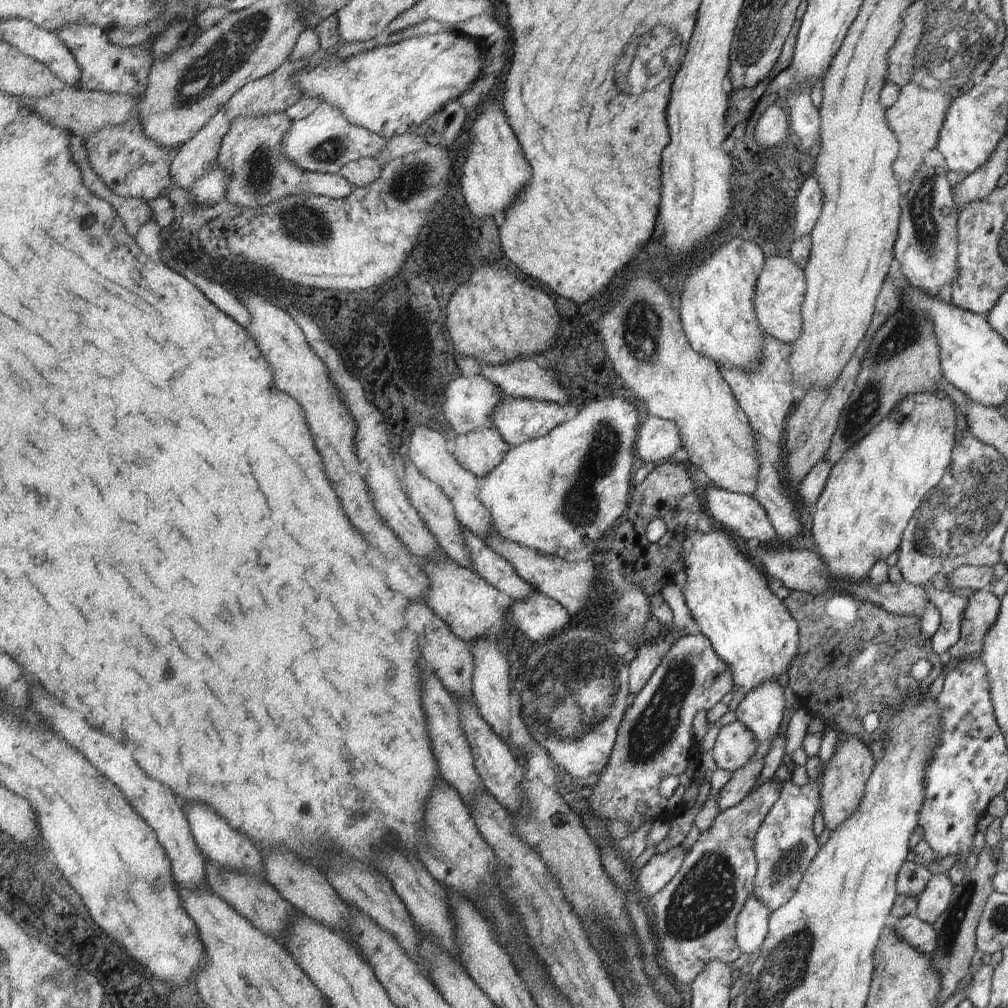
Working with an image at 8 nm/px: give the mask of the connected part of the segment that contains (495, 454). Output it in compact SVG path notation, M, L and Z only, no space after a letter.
M496 427L459 435L452 443L457 460L479 480L493 472L505 460L512 447Z

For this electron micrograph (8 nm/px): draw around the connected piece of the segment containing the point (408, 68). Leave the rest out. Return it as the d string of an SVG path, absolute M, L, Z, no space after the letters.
M443 31L436 35L407 39L394 45L381 45L346 61L340 61L337 56L327 58L316 69L299 71L294 76L294 81L302 88L305 97L321 97L322 102L339 107L350 123L392 139L397 135L418 134L423 123L473 88L483 68L485 54L481 44L464 34Z

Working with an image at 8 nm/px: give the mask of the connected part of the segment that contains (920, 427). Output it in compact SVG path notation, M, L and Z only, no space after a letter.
M938 388L935 391L921 391L904 397L913 400L911 412L909 412L909 414L897 414L899 418L895 418L895 420L893 419L893 414L886 416L883 420L875 424L863 438L860 438L851 448L848 448L848 450L840 456L840 459L832 464L825 484L819 493L817 501L814 503L815 512L813 512L813 516L811 516L811 534L813 539L811 551L815 552L825 563L825 566L829 569L830 577L849 579L857 583L863 580L863 578L866 578L866 572L872 567L873 563L885 560L891 552L897 549L900 543L901 533L905 526L907 526L911 516L913 516L913 512L915 512L922 496L941 480L941 476L944 476L946 466L949 464L949 459L951 458L950 452L952 451L952 444L954 443L953 434L955 434L955 409L953 409L953 402L945 393L939 391Z

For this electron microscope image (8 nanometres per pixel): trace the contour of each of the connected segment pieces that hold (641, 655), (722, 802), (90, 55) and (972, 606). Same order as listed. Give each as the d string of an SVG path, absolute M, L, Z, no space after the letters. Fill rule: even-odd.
M655 638L655 640L641 643L638 647L638 654L630 663L631 693L638 695L660 665L663 658L659 652L659 642L661 641L659 638Z
M761 757L751 758L741 768L732 772L731 777L717 795L716 801L720 812L735 806L755 786L762 767L762 759Z
M85 21L80 23L67 23L57 29L55 34L72 50L76 61L80 64L83 81L79 87L90 91L103 91L112 95L125 93L130 97L141 97L148 87L148 75L152 72L154 58L153 37L140 45L125 46L112 44L107 38L107 31L96 24Z
M975 591L966 599L959 638L946 650L951 660L962 654L973 656L982 650L985 633L993 626L999 607L1000 600L989 591Z

